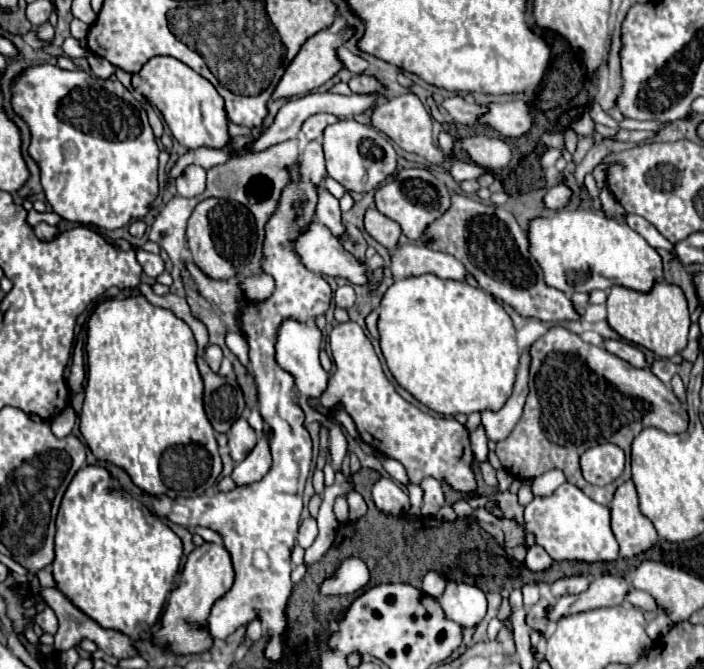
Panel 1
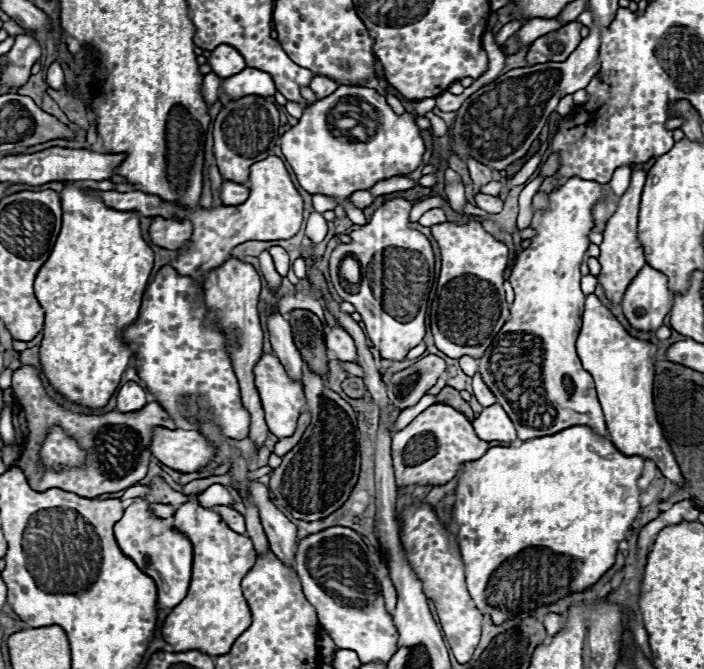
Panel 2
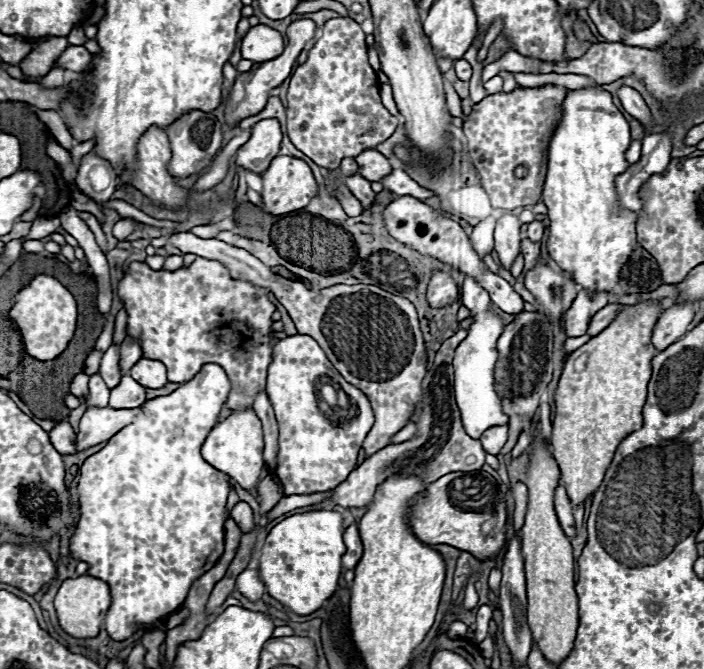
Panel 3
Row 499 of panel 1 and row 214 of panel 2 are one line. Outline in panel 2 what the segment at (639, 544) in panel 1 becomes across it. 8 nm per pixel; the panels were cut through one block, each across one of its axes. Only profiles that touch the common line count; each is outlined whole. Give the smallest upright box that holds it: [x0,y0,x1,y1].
[598,170,646,306]

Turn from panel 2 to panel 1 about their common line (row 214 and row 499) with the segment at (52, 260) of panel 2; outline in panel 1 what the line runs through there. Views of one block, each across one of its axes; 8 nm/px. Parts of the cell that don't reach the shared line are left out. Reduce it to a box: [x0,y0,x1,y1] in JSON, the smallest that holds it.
[52,464,182,640]

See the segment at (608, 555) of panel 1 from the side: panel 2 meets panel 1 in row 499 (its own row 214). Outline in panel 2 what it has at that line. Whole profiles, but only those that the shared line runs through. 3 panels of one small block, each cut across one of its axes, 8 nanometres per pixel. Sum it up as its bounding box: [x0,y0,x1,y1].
[478,176,606,440]

